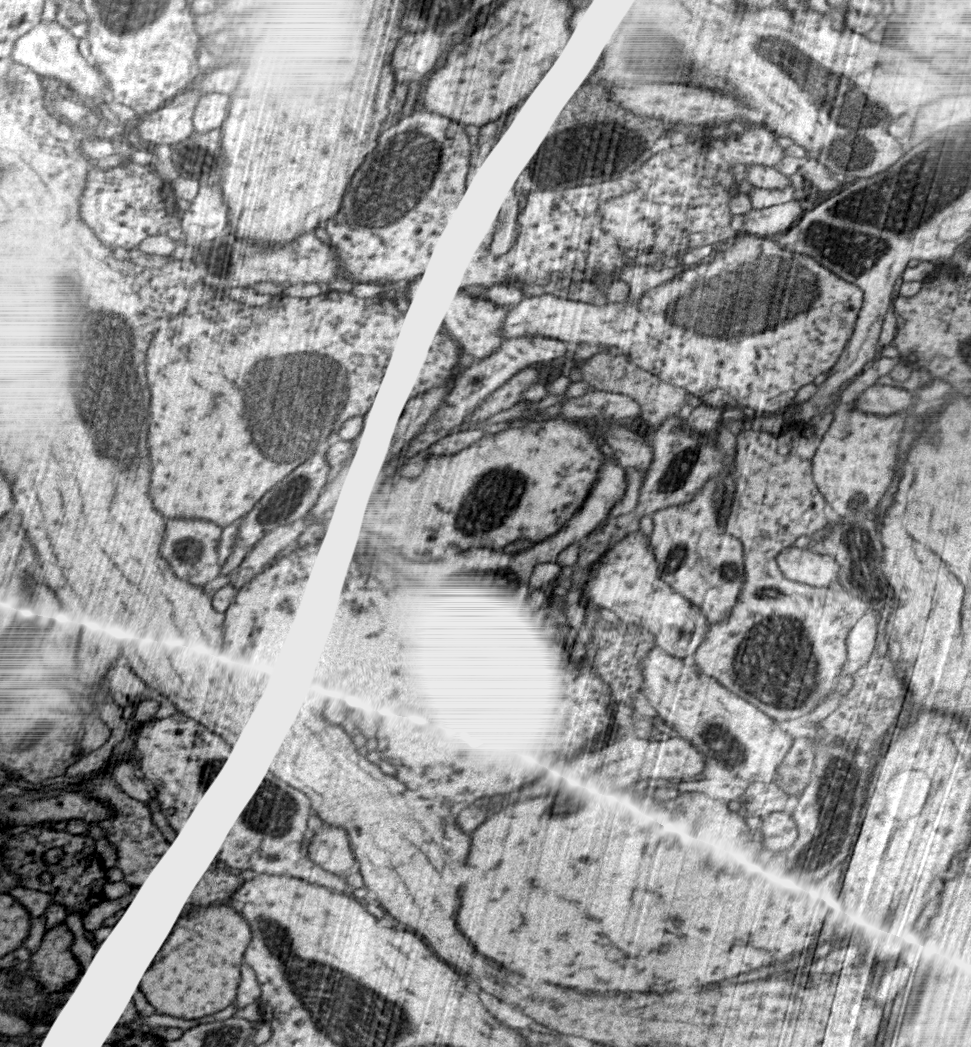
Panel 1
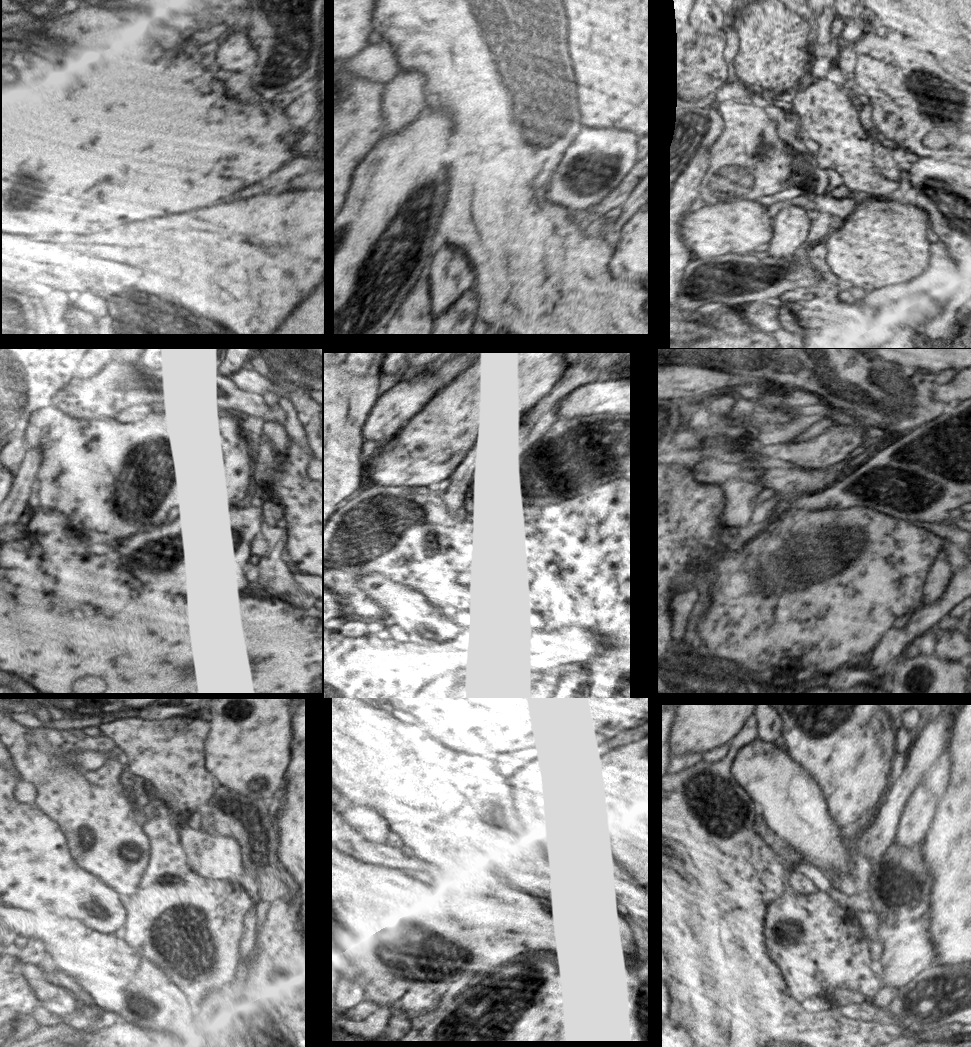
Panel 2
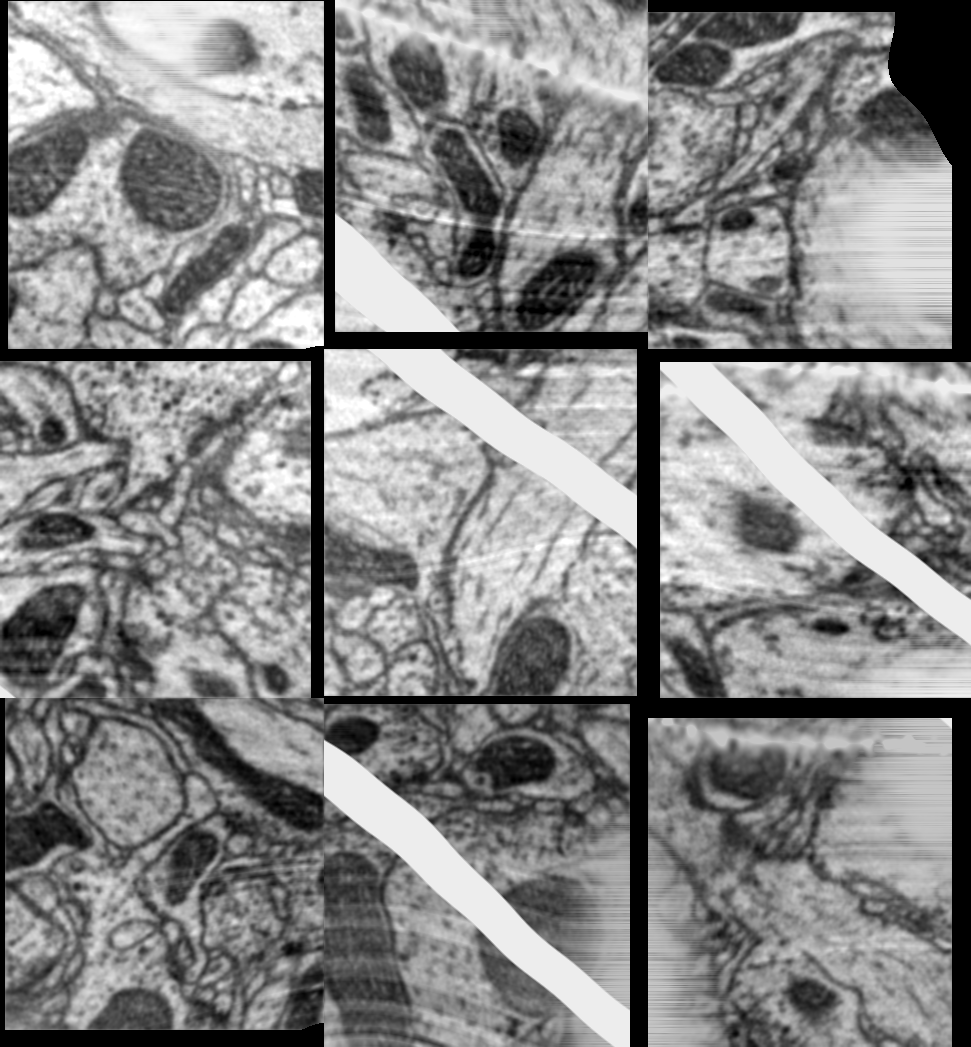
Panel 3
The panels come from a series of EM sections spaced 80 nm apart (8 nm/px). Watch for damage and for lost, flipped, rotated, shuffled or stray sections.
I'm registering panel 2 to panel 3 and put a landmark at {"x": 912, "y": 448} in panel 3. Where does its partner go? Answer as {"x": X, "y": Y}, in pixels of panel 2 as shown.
{"x": 19, "y": 940}

